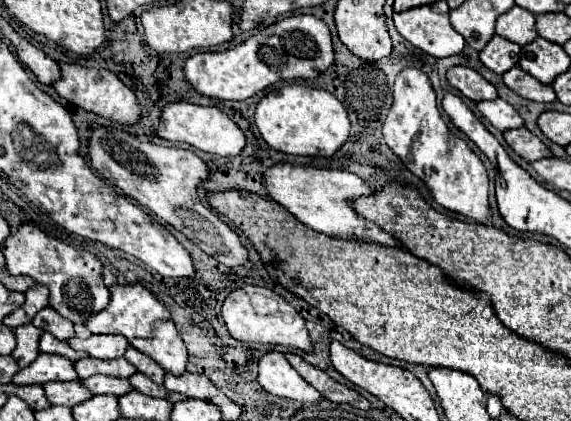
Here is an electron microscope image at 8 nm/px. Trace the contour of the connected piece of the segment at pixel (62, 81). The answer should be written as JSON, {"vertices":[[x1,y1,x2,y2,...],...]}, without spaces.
{"vertices":[[58,62,62,74,58,80,52,82,52,88,66,98,68,102,72,102,74,106,80,106,84,110,90,110,94,114,100,114,108,120,120,122,120,124,136,124,140,118,140,104,136,102,134,92,110,70,98,70,98,68,86,68,80,64,66,64,66,62]]}

